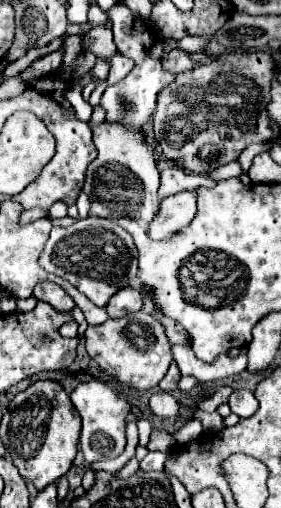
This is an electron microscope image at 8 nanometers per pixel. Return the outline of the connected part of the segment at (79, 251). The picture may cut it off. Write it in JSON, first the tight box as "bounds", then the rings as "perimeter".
{"bounds":[39,218,137,308],"perimeter":[[[85,218],[61,228],[53,226],[49,240],[39,256],[39,266],[83,292],[93,304],[105,308],[109,298],[127,288],[137,278],[137,248],[131,234],[125,232],[113,218]]]}

